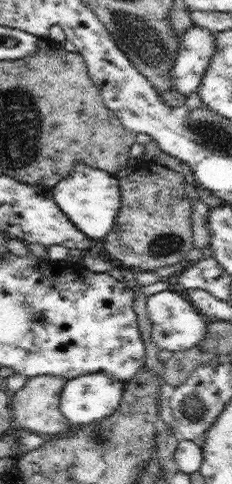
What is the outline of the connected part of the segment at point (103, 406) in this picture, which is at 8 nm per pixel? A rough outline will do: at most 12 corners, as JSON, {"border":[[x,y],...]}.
{"border":[[106,372],[66,381],[60,411],[72,428],[110,416],[124,382]]}

